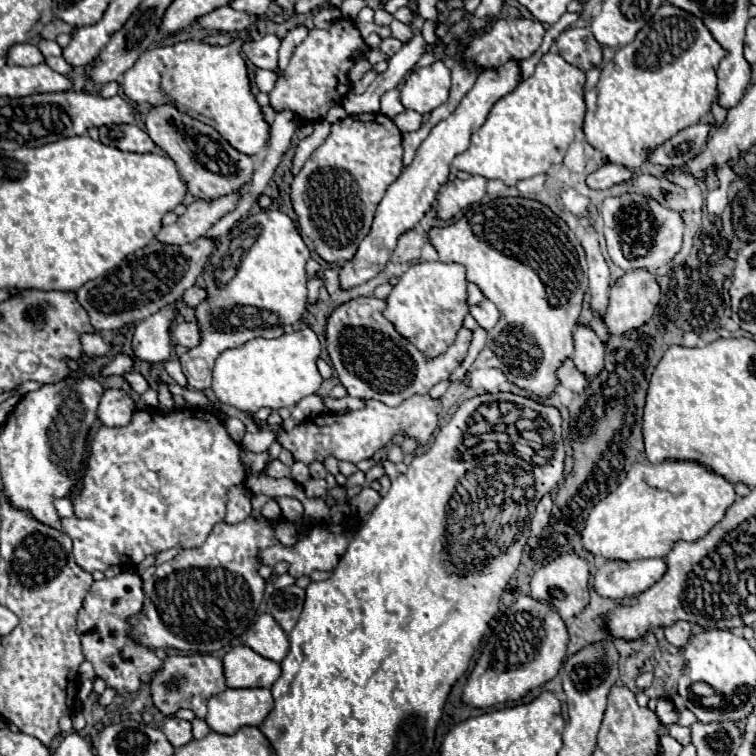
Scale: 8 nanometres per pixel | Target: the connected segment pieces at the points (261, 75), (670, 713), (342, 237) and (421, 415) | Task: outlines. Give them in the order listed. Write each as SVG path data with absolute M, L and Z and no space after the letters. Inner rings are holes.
M258 69L258 73L256 73L256 85L260 91L272 91L276 85L276 79L278 79L278 75L274 71Z
M664 695L664 697L658 697L656 715L658 715L660 723L664 723L664 725L674 725L674 723L678 723L680 711L678 711L678 705L676 705L668 695Z
M380 113L348 115L332 125L326 141L294 177L290 191L300 231L310 237L314 251L324 261L352 259L360 239L370 231L384 191L400 175L402 167L402 133L390 117Z
M414 395L412 399L406 399L400 407L388 407L380 401L368 401L364 409L360 411L348 411L348 413L322 413L306 423L296 425L290 431L280 431L276 435L276 441L288 449L294 455L294 461L302 461L306 465L314 461L326 461L328 457L336 457L338 461L350 461L360 463L364 459L372 459L378 449L382 449L398 429L404 429L408 437L416 437L420 445L424 445L434 429L436 429L436 409L438 401L434 401L430 395Z

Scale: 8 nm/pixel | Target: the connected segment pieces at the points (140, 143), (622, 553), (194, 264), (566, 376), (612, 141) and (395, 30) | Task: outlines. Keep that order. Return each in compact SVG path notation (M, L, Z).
M138 125L100 127L100 141L104 145L110 145L122 151L132 151L132 153L150 153L156 149L156 143Z
M664 461L658 465L652 463L634 463L626 479L608 493L600 503L596 503L586 519L582 529L582 547L594 557L634 561L644 557L664 557L676 541L698 541L702 539L718 521L724 519L728 507L736 501L734 485L718 475L712 475L706 467L698 463L672 463Z
M200 237L196 239L196 243L188 243L184 247L164 247L162 243L152 241L106 275L82 285L78 289L78 299L90 313L92 325L98 331L110 331L130 323L140 323L162 307L182 299L184 291L196 285L196 279L204 271L212 249L214 243L206 237Z
M572 359L562 361L562 365L556 369L556 377L558 377L560 385L570 391L582 391L584 387L588 387L588 379L584 375L580 375L580 371L576 371Z
M662 5L652 21L644 25L636 39L618 49L614 59L606 63L600 73L596 87L586 91L586 119L584 137L598 149L606 161L624 165L626 169L638 169L648 161L648 155L660 147L670 137L678 135L682 129L698 123L708 111L712 101L718 97L716 91L716 69L726 51L710 35L710 31L686 11L672 5Z
M394 21L394 23L390 25L390 31L392 31L392 37L398 39L398 41L402 41L402 43L406 43L406 41L412 37L410 27L408 27L406 23L400 23L400 21Z

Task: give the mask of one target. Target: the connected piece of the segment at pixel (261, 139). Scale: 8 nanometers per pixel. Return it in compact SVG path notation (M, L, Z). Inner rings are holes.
M239 38L226 47L210 47L202 41L182 41L176 45L154 47L144 51L134 67L124 73L122 89L126 97L138 105L148 103L160 107L170 103L180 113L214 127L236 151L258 155L268 145L270 125L252 95L246 63L238 51L244 42Z

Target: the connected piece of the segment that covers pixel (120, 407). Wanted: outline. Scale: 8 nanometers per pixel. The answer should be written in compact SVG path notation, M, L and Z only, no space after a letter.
M106 389L98 405L98 417L108 427L124 427L136 411L134 399L122 389Z

